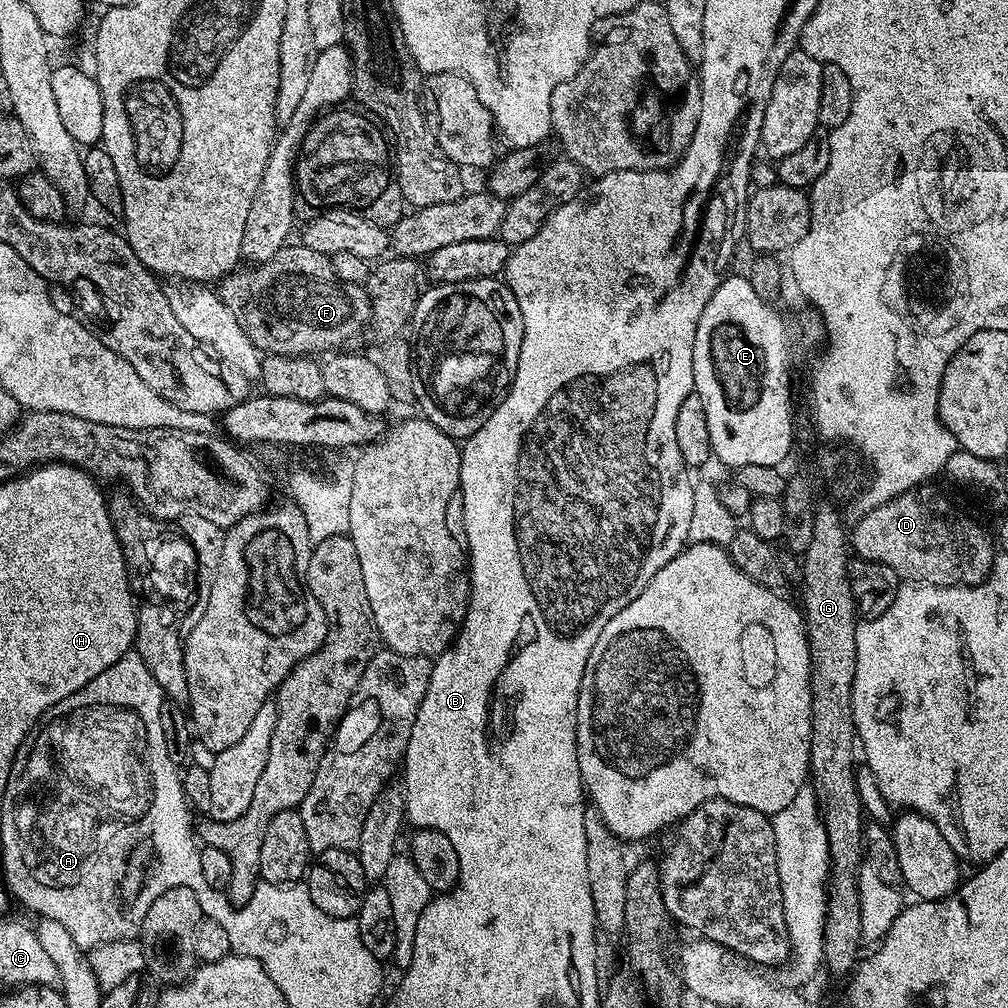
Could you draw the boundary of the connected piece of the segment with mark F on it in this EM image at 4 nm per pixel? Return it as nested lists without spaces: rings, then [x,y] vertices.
[[[303,246],[292,247],[284,247],[265,264],[240,266],[229,272],[218,284],[222,302],[262,354],[307,356],[343,349],[340,347],[347,340],[369,327],[369,293],[361,285],[342,283],[329,257]]]

